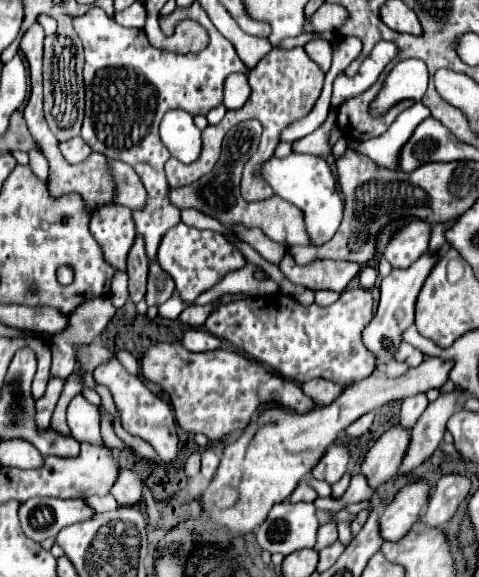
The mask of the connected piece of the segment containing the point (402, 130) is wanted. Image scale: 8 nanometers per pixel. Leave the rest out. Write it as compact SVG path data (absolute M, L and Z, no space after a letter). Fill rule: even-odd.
M421 102L413 104L409 110L405 110L385 134L371 138L371 140L361 140L361 142L349 142L351 148L359 150L361 154L369 156L379 168L387 170L399 170L399 156L407 140L413 136L413 130L417 124L421 124L429 116L429 108L425 108Z

